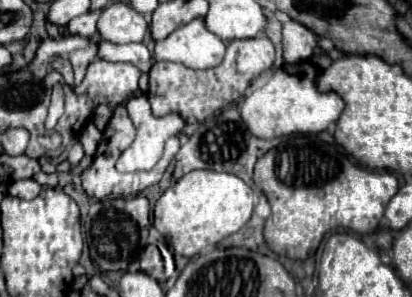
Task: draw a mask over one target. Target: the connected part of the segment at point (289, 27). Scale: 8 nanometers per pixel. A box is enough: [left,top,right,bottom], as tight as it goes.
[282,21,318,63]

